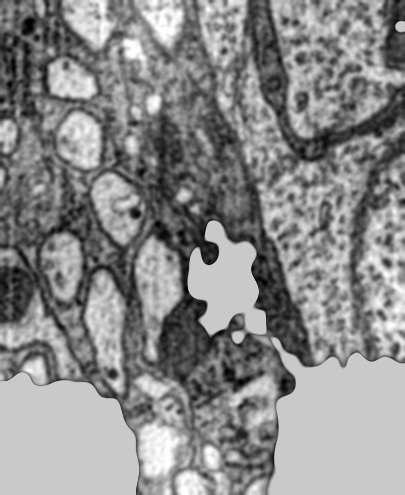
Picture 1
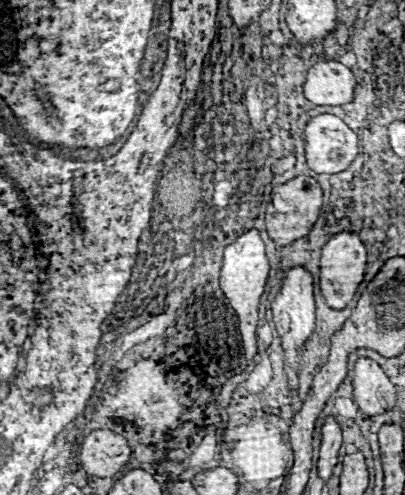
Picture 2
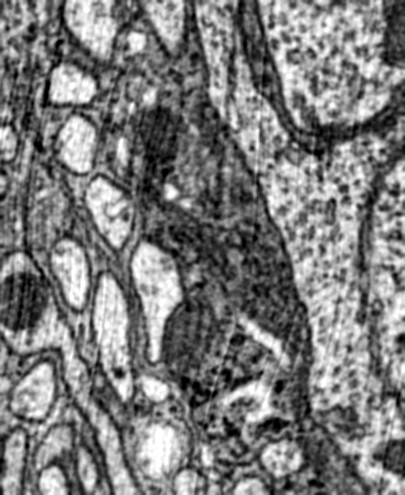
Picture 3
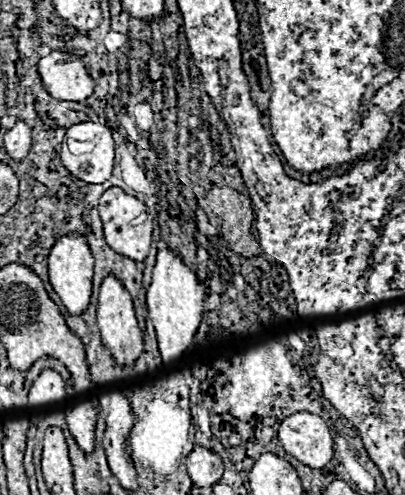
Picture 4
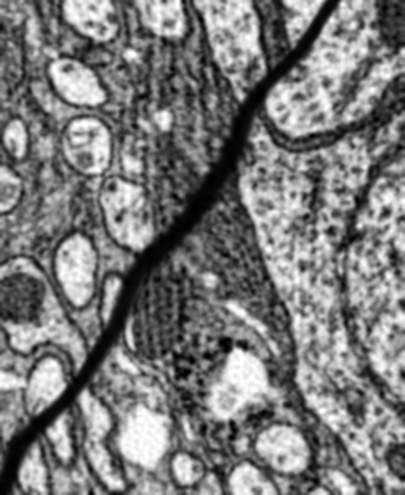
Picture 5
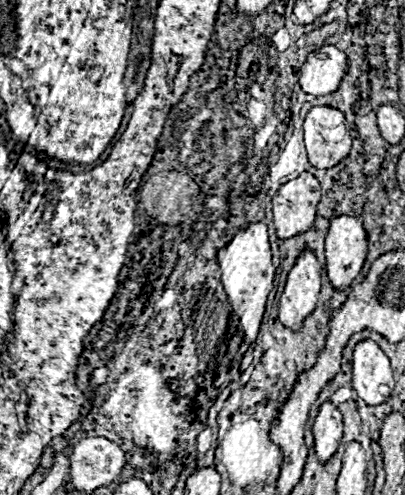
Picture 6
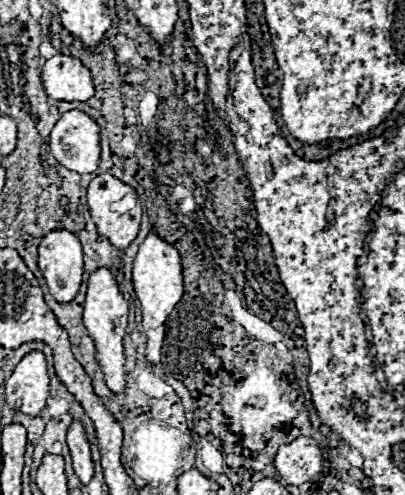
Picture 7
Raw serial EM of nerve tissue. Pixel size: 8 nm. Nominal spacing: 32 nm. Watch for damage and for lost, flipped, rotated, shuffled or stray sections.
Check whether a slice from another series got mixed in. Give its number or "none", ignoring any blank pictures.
none

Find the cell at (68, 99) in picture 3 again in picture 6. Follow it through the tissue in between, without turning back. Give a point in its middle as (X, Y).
(323, 72)

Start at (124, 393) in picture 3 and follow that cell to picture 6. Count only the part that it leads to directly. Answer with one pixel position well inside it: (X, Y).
(300, 294)

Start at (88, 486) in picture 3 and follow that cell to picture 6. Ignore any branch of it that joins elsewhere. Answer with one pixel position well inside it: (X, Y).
(327, 428)

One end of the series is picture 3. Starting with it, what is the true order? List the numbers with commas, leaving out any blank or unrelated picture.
3, 1, 7, 2, 5, 4, 6

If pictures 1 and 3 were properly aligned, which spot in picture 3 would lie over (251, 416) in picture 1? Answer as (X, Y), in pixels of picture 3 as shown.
(243, 414)

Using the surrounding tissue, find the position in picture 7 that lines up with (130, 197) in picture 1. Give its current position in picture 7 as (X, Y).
(126, 200)

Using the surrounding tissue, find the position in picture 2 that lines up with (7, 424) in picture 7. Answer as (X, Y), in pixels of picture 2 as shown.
(396, 425)

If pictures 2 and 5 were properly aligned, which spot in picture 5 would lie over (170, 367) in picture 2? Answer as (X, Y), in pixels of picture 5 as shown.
(215, 354)

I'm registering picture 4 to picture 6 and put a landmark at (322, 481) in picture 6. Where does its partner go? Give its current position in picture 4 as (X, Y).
(87, 468)

